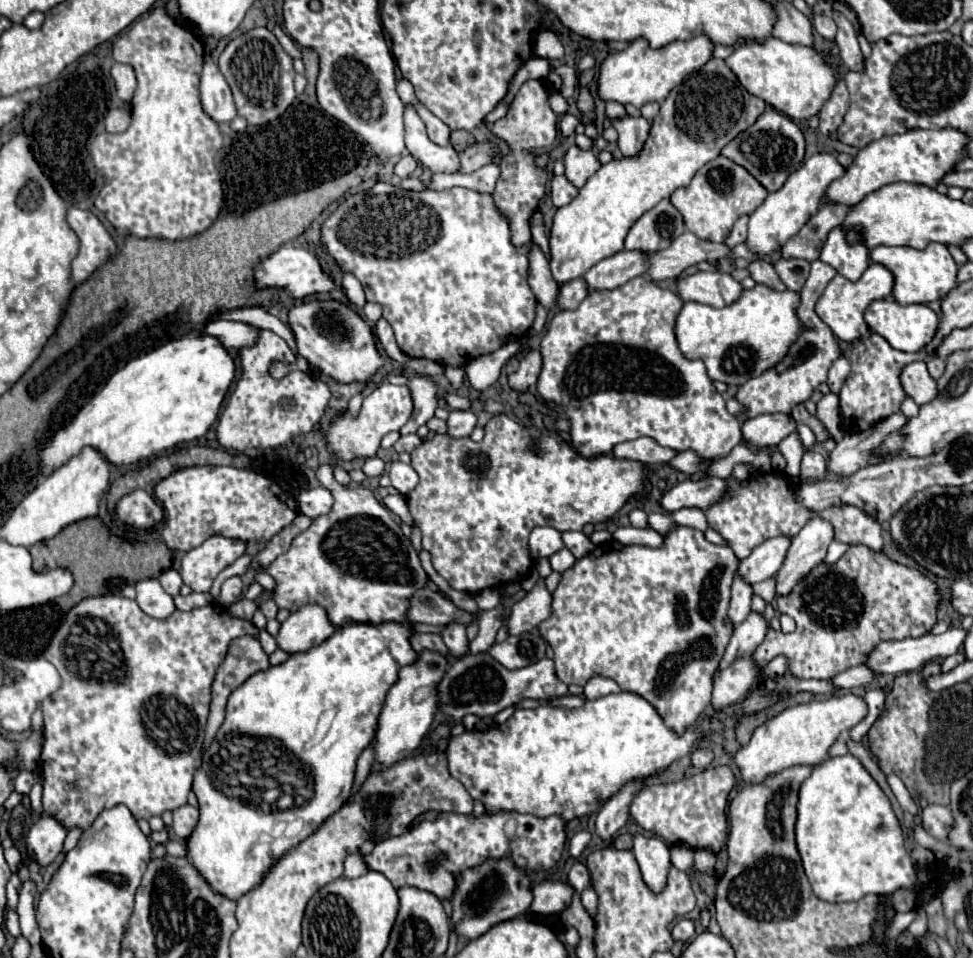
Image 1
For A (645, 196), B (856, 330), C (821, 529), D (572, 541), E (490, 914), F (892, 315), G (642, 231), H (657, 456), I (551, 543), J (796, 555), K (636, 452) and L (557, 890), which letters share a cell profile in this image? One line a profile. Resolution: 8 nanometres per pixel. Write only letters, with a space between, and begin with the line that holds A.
A
B
C J
D
E
F
G
H K
I
L

